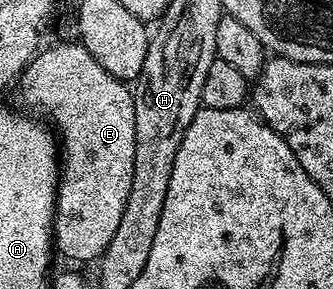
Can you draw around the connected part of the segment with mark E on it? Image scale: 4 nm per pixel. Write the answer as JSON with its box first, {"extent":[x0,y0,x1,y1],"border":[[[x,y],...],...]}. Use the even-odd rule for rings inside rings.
{"extent":[18,41,135,262],"border":[[[79,41],[45,45],[18,79],[20,98],[32,110],[41,110],[54,127],[62,151],[56,188],[56,220],[54,246],[72,262],[92,262],[101,259],[114,232],[121,223],[134,175],[135,100],[129,83],[120,82]]]}

